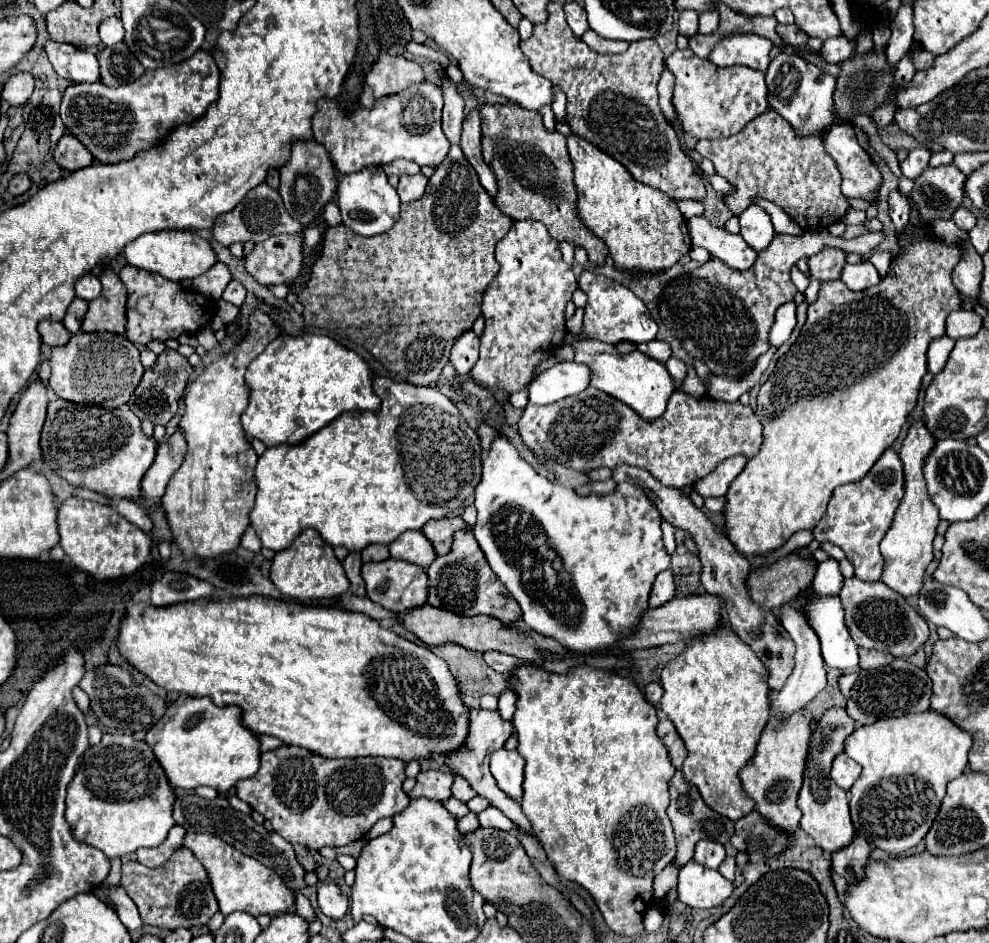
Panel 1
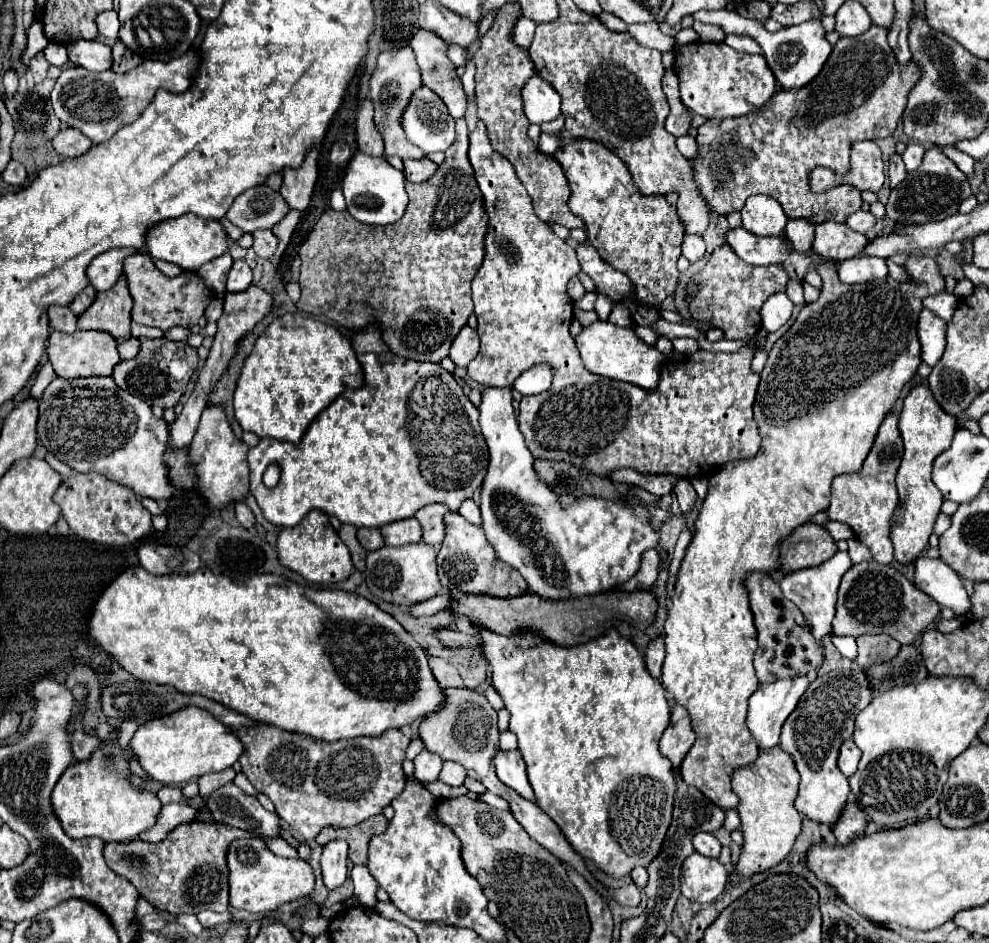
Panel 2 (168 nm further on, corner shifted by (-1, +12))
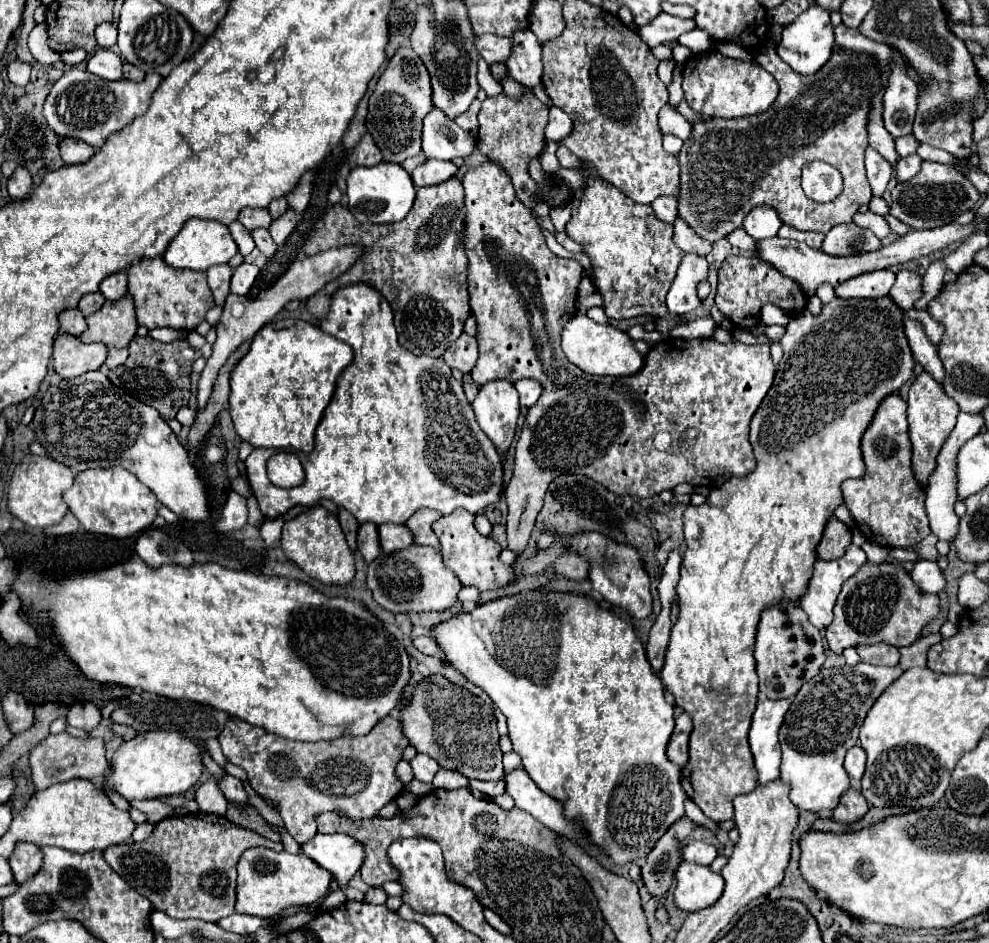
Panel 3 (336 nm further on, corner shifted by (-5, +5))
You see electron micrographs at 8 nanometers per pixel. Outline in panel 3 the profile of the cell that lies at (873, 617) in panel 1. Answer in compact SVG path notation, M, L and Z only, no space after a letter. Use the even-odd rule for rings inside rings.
M866 562L848 582L844 582L842 592L838 596L838 602L834 606L834 622L826 628L826 640L832 652L842 654L848 646L860 646L860 644L876 644L886 642L892 646L910 646L922 636L924 626L928 626L936 616L940 614L940 598L934 594L926 594L916 588L908 572L898 562L884 562L884 564L872 564Z

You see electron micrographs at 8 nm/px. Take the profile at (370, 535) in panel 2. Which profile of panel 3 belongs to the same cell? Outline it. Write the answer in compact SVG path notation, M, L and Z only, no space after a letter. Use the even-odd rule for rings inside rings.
M370 522L360 524L358 528L358 552L364 556L368 564L382 552L380 542L378 542L378 528Z

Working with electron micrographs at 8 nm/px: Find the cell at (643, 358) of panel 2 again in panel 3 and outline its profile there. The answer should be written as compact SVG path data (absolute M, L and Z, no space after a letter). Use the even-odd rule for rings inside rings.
M576 314L564 326L562 350L566 352L572 364L576 364L586 374L596 374L596 376L628 376L636 374L636 370L644 366L644 356L634 348L634 342L626 332L610 324L596 324L584 314Z

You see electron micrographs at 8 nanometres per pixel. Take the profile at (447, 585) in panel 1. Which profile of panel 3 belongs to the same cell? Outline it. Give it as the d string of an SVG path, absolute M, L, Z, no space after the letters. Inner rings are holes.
M458 508L452 514L436 520L432 528L434 528L434 532L440 540L440 550L442 550L442 556L444 556L444 564L452 568L452 572L462 582L462 586L474 586L480 592L490 592L490 590L506 588L516 580L514 566L500 562L502 546L498 542L494 542L492 538L482 536L474 528L474 514Z

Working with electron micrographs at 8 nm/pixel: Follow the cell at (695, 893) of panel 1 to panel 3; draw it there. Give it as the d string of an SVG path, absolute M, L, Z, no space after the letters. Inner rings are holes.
M682 862L676 870L676 906L686 912L696 912L712 906L724 890L724 880L708 866Z

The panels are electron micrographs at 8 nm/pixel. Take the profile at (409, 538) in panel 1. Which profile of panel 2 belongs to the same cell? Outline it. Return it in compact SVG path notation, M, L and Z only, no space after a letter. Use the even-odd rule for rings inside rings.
M414 517L382 525L380 533L382 533L386 545L408 545L408 543L420 543L422 541L420 523L416 523Z

